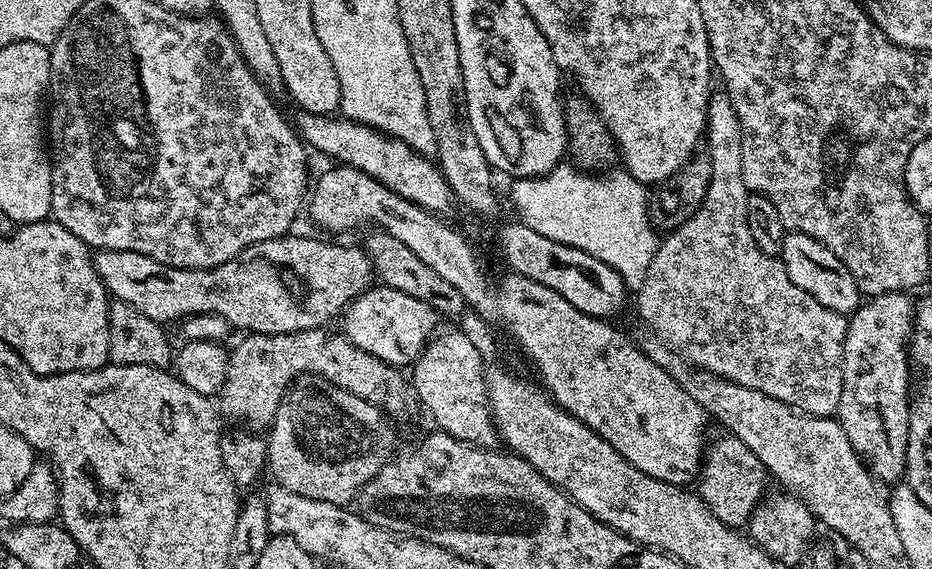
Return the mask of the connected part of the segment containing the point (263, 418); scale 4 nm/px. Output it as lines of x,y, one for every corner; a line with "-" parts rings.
322,327
290,334
245,335
244,341
231,349
228,380
218,393
219,411
237,420
240,423
237,425
252,430
267,429
288,389
307,375
328,379
334,386
354,394
354,398
362,398
394,418
410,415
416,404
418,408
418,400
412,397
413,389
401,369
374,358
374,354
366,354
339,331
328,331

